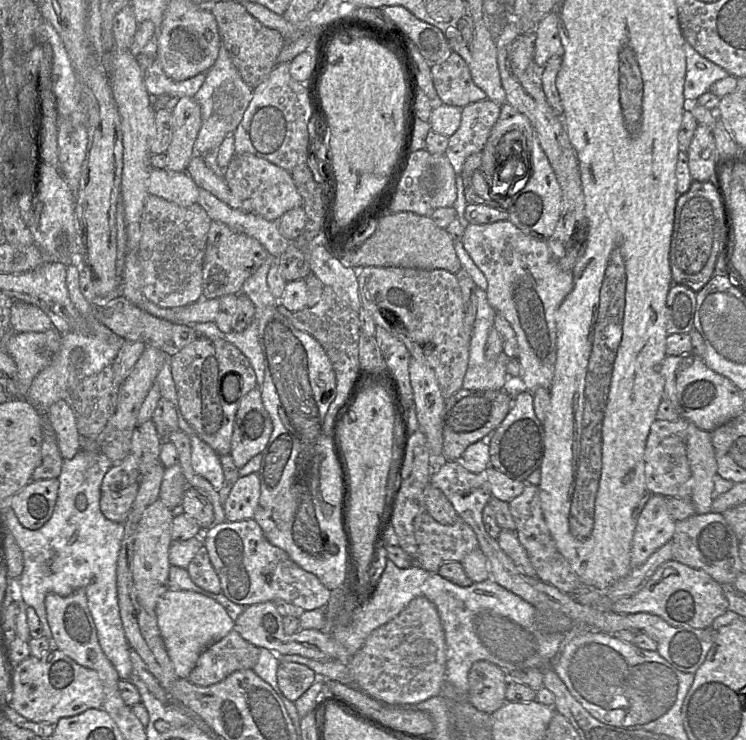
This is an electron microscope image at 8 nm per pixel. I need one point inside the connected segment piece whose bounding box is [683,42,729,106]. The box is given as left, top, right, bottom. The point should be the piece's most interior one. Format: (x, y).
(701, 73)

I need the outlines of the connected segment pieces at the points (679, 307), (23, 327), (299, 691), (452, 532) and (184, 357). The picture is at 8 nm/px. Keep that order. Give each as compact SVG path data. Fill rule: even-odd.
M672 284L666 298L668 335L689 334L694 329L696 293L684 285Z
M16 300L10 310L10 326L15 333L44 332L51 329L53 323L36 305Z
M279 662L276 675L282 694L291 702L295 702L314 683L316 674L299 663Z
M426 511L414 519L413 527L417 544L413 565L417 565L429 572L437 572L439 567L447 562L460 562L468 553L479 548L474 531L460 517L451 525L443 525Z
M198 337L170 359L181 413L196 434L218 455L230 454L234 419L241 400L257 387L248 358L222 339Z

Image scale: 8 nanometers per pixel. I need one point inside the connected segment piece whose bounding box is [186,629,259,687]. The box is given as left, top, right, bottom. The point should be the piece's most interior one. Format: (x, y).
(232, 653)

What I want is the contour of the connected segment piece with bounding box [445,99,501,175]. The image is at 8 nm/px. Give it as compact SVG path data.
M488 99L462 108L460 126L449 137L445 152L456 175L461 174L464 162L471 154L484 149L491 129L499 118L500 109L501 105Z

